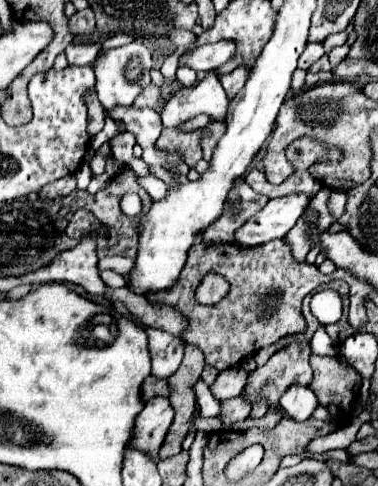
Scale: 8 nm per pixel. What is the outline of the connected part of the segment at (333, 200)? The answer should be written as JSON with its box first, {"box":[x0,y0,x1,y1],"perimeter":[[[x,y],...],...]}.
{"box":[329,191,347,219],"perimeter":[[[331,191],[331,197],[329,197],[329,211],[335,219],[339,219],[343,213],[345,213],[345,205],[347,205],[347,197],[343,191]]]}

